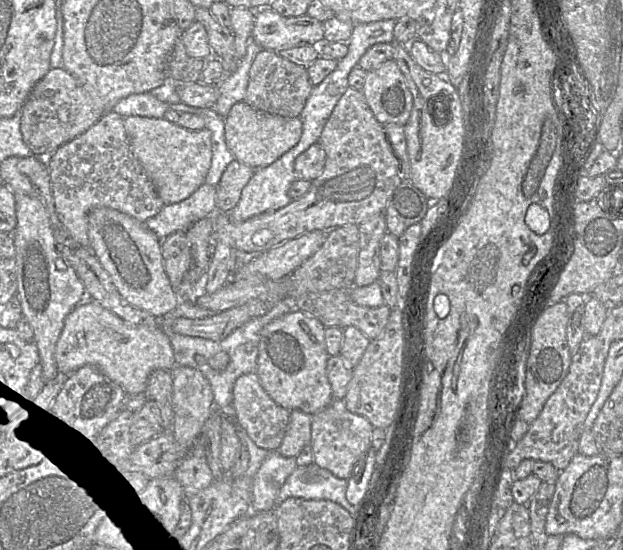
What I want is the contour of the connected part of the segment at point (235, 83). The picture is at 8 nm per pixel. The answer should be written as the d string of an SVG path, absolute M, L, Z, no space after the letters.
M250 36L245 56L236 70L226 74L221 81L217 82L218 98L213 107L223 118L227 116L235 103L244 100L249 81L249 70L255 56L261 49L263 48Z

